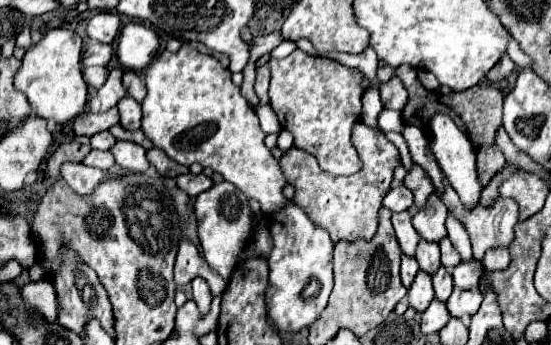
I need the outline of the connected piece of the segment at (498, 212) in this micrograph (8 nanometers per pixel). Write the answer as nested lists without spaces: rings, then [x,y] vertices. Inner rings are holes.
[[[444,180],[446,184],[446,190],[444,194],[438,194],[442,198],[442,202],[448,206],[448,210],[458,218],[462,220],[468,236],[470,236],[470,242],[472,242],[472,258],[482,262],[484,260],[484,254],[486,250],[492,250],[492,248],[500,248],[500,246],[508,246],[512,240],[514,240],[514,226],[518,224],[518,208],[514,208],[514,204],[510,204],[510,200],[502,200],[498,198],[496,204],[492,208],[482,208],[482,206],[476,206],[474,210],[466,212],[462,210],[460,206],[460,200],[458,200],[458,194],[450,188],[450,184]]]

